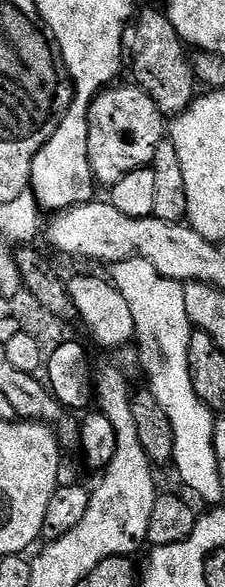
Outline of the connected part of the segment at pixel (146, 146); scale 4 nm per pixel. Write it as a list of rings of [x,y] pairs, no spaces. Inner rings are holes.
[[[133,84],[130,85],[122,85],[119,89],[103,88],[106,90],[103,93],[101,90],[90,103],[88,159],[94,172],[94,180],[99,186],[112,187],[116,183],[120,183],[120,179],[124,179],[124,175],[137,169],[153,166],[156,147],[160,147],[160,143],[167,136],[167,118],[158,110],[156,103],[152,103],[152,99],[143,89],[137,88]]]

